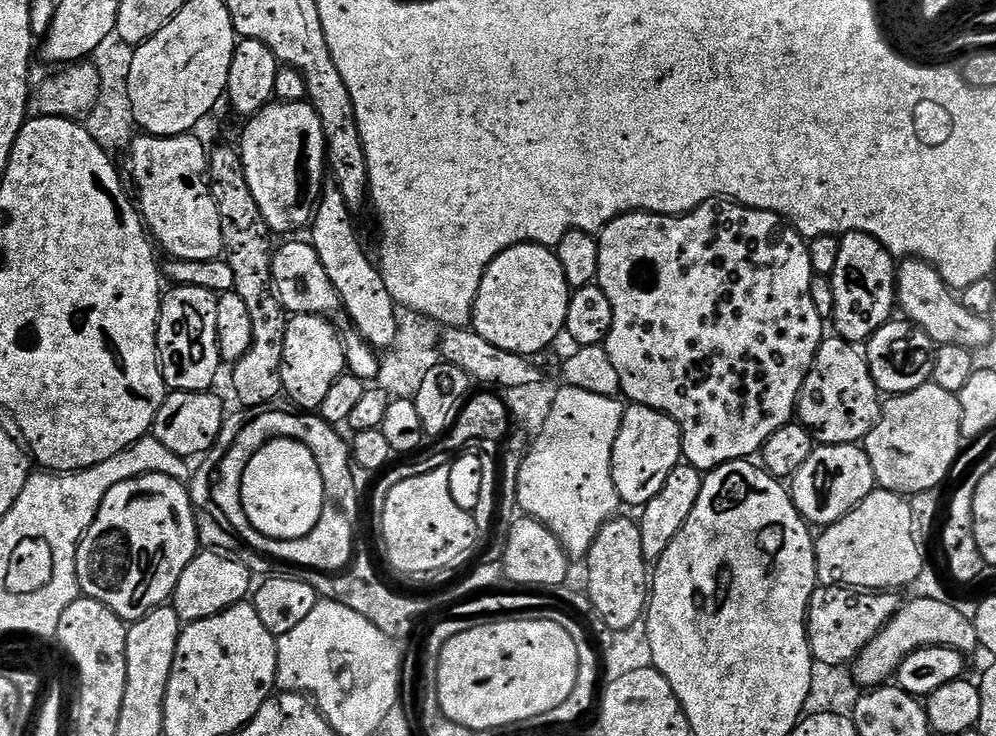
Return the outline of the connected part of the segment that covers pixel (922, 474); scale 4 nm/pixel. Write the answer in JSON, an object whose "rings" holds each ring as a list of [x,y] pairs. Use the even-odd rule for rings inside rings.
{"rings":[[[931,382],[918,386],[918,390],[885,399],[880,410],[880,421],[862,441],[863,450],[870,458],[870,466],[874,466],[877,485],[905,498],[917,496],[922,490],[940,488],[948,471],[955,466],[956,459],[960,456],[961,422],[962,406],[959,395],[950,390],[942,390],[942,386]]]}

